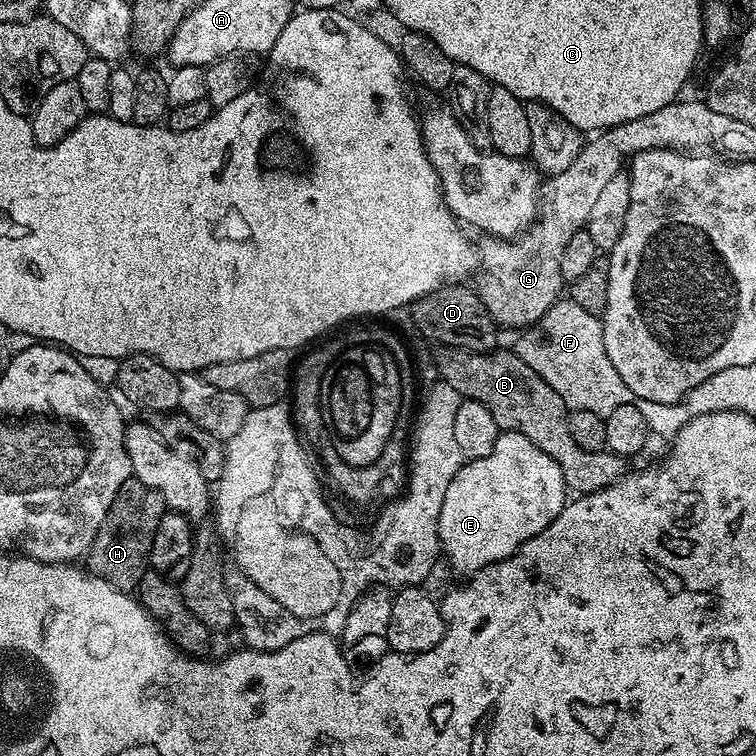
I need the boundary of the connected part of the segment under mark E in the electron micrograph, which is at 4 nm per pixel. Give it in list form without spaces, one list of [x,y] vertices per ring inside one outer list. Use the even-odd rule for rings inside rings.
[[[501,432],[498,442],[494,442],[494,450],[490,450],[490,454],[486,454],[486,458],[478,458],[477,460],[461,463],[458,474],[454,474],[454,482],[450,482],[450,486],[446,490],[446,498],[442,502],[442,514],[439,515],[438,520],[438,534],[440,535],[440,547],[443,555],[446,557],[446,560],[448,556],[449,566],[454,571],[461,572],[461,577],[473,576],[486,566],[497,564],[506,558],[515,556],[527,540],[542,534],[542,530],[546,530],[546,526],[550,526],[550,522],[554,522],[554,518],[558,518],[558,514],[563,510],[565,503],[566,485],[558,462],[554,462],[554,458],[550,458],[550,454],[538,450],[538,446],[534,446],[534,442],[530,442],[530,438],[526,438],[517,432]]]

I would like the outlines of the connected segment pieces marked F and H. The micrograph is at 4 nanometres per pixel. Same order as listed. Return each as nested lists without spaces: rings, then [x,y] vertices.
[[[561,298],[540,319],[538,330],[525,331],[521,336],[524,337],[514,345],[516,355],[522,358],[522,362],[526,362],[526,366],[530,366],[530,370],[534,370],[534,374],[538,374],[546,382],[550,382],[554,390],[558,390],[562,402],[569,410],[590,410],[605,417],[618,410],[618,406],[633,403],[630,386],[622,382],[618,370],[614,370],[614,362],[610,362],[610,354],[606,354],[604,325],[599,315],[582,310],[582,306],[578,306],[570,298]]]
[[[135,478],[122,482],[122,486],[88,550],[87,567],[93,574],[110,582],[118,590],[129,594],[135,593],[149,567],[150,542],[154,538],[154,530],[158,530],[158,522],[163,518],[165,511],[164,500],[153,488]]]

